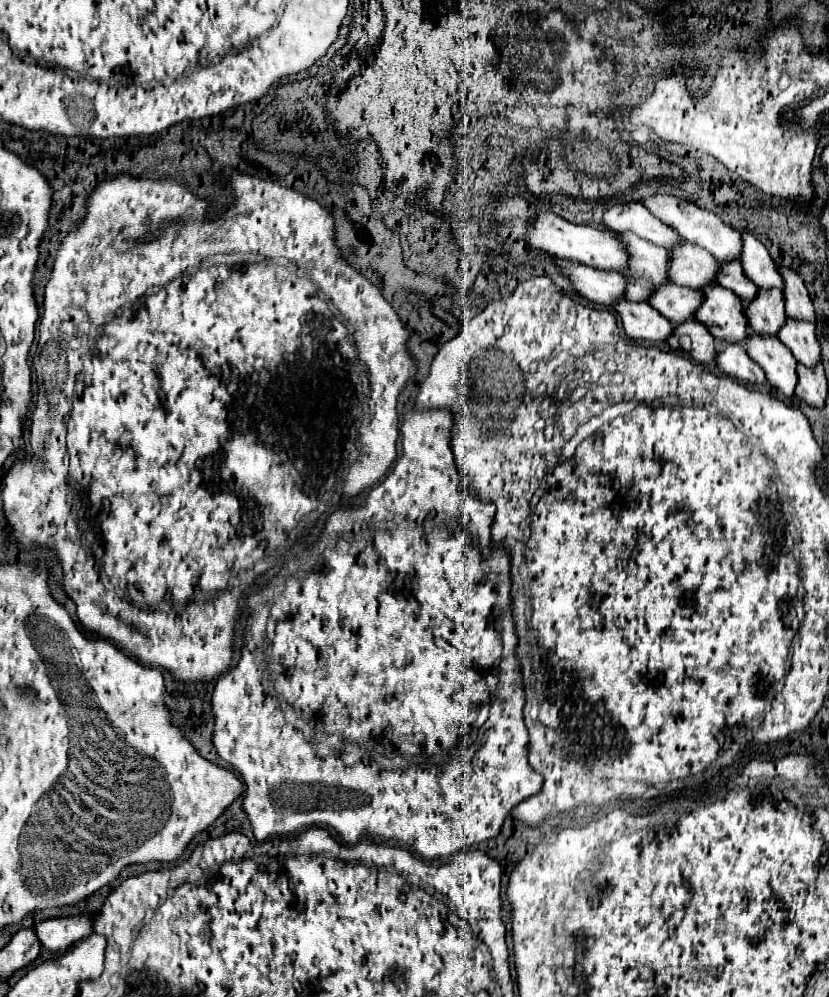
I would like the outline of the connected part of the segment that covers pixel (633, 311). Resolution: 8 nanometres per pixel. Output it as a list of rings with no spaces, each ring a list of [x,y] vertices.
[[[622,301],[614,305],[622,317],[626,335],[644,341],[666,341],[674,333],[674,325],[648,303]]]

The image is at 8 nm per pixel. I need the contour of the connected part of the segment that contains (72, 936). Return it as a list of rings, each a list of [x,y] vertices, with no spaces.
[[[78,913],[68,917],[50,917],[36,925],[36,935],[48,951],[60,951],[94,931],[94,915]]]

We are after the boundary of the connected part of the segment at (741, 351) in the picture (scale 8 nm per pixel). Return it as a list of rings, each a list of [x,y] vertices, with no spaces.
[[[722,345],[718,351],[718,367],[740,381],[766,383],[764,369],[750,359],[744,345]]]

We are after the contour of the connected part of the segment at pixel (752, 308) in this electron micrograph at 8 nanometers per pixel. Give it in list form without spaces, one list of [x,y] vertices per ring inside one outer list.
[[[760,289],[754,303],[746,305],[746,315],[750,317],[750,329],[762,335],[778,335],[782,325],[786,325],[786,309],[780,289]]]

